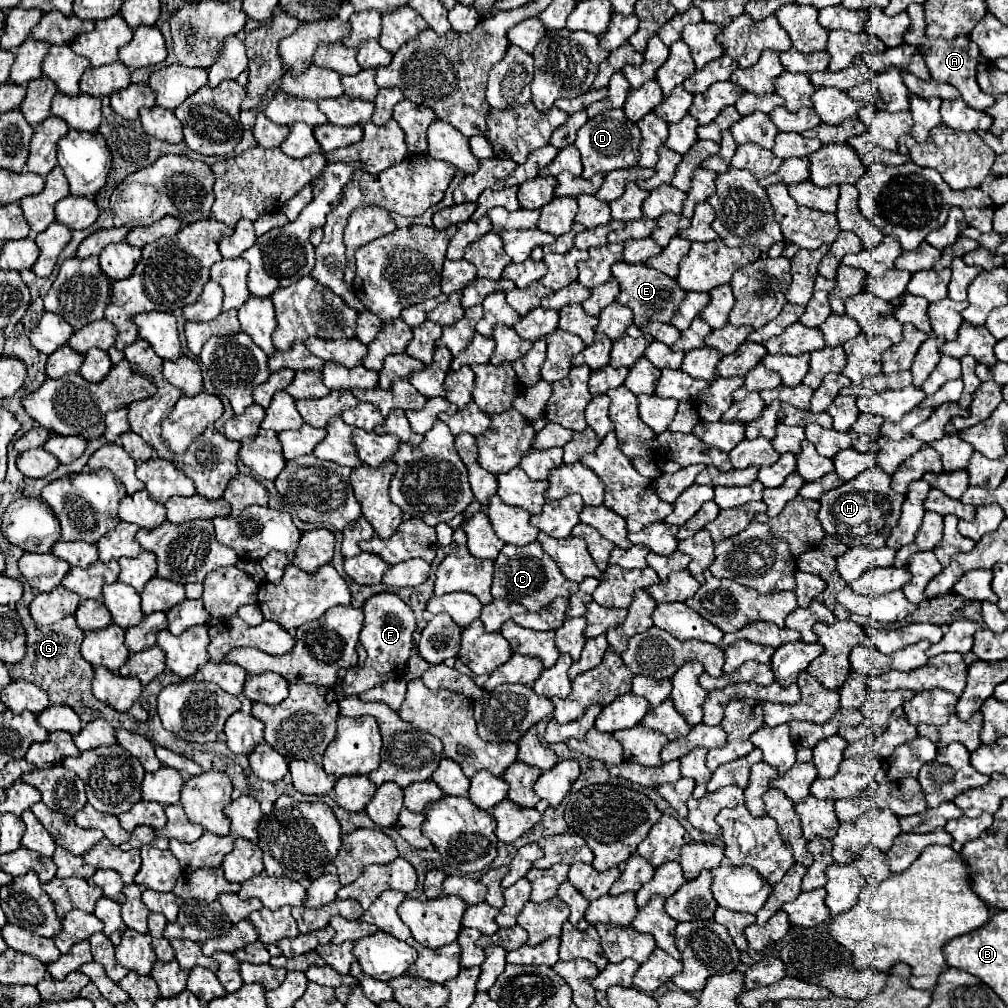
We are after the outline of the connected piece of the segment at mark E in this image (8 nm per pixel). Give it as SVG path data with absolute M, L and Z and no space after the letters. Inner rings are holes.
M616 263L612 265L612 275L618 279L620 295L616 297L616 303L626 305L632 309L634 323L638 327L644 327L650 321L668 323L674 315L674 311L680 307L686 291L682 291L676 283L676 279L666 277L664 273L656 269L648 269L646 265L628 265L628 263Z

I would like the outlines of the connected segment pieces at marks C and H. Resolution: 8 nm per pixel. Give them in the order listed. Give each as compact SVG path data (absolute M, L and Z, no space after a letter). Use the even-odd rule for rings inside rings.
M538 543L532 545L504 545L500 555L494 561L494 583L492 583L492 597L502 597L510 601L522 603L528 611L538 611L540 607L546 607L556 597L570 597L576 593L578 583L568 581L556 561L544 553L544 549Z
M874 465L872 469L866 469L860 473L860 477L854 477L852 481L846 481L844 485L824 493L820 499L820 511L818 519L822 521L822 527L828 535L842 541L848 547L854 545L868 545L868 547L884 547L886 539L892 531L892 527L900 519L900 507L902 507L904 495L896 493L890 487L890 475L880 471L880 465Z

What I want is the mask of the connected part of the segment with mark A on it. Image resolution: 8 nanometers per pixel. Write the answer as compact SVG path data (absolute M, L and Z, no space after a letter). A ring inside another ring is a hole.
M912 3L912 5L908 5L906 11L908 11L908 15L910 15L912 25L910 25L908 33L904 33L904 41L910 43L910 45L916 45L916 47L920 49L920 53L922 53L926 65L928 65L930 77L932 77L934 81L944 81L944 83L954 85L954 87L960 91L962 99L964 99L970 107L974 107L974 109L984 111L984 109L992 107L994 97L992 97L992 95L986 95L984 91L980 91L980 87L978 87L978 83L976 83L976 65L978 65L978 55L980 55L980 49L976 49L976 43L970 41L970 37L956 37L956 39L952 39L952 41L928 37L928 35L924 33L926 23L924 23L924 9L922 9L922 5Z

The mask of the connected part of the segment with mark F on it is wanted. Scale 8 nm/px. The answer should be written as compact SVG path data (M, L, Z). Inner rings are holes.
M378 593L364 603L364 627L360 631L360 641L368 653L362 667L348 669L346 677L338 683L344 685L344 695L360 695L374 685L390 679L402 679L406 673L406 663L412 649L412 633L416 631L416 617L412 609L394 593Z

